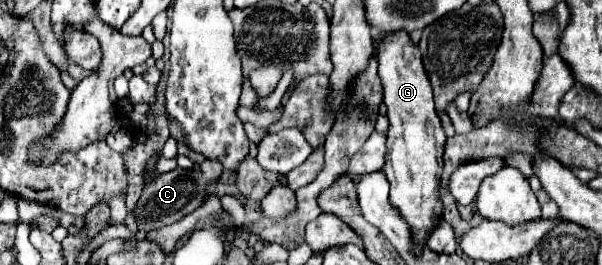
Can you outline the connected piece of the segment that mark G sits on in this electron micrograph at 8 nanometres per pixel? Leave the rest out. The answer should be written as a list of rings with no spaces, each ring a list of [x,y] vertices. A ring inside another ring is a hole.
[[[398,30],[394,34],[382,36],[382,46],[378,48],[378,74],[384,86],[384,104],[388,108],[388,152],[386,152],[386,178],[390,182],[390,202],[400,210],[404,220],[410,224],[414,236],[424,242],[434,228],[434,218],[442,212],[442,202],[438,196],[440,188],[440,174],[442,174],[442,150],[446,134],[440,126],[440,118],[434,110],[432,100],[432,86],[426,76],[426,70],[422,66],[420,50],[412,42],[410,34],[406,30]]]

